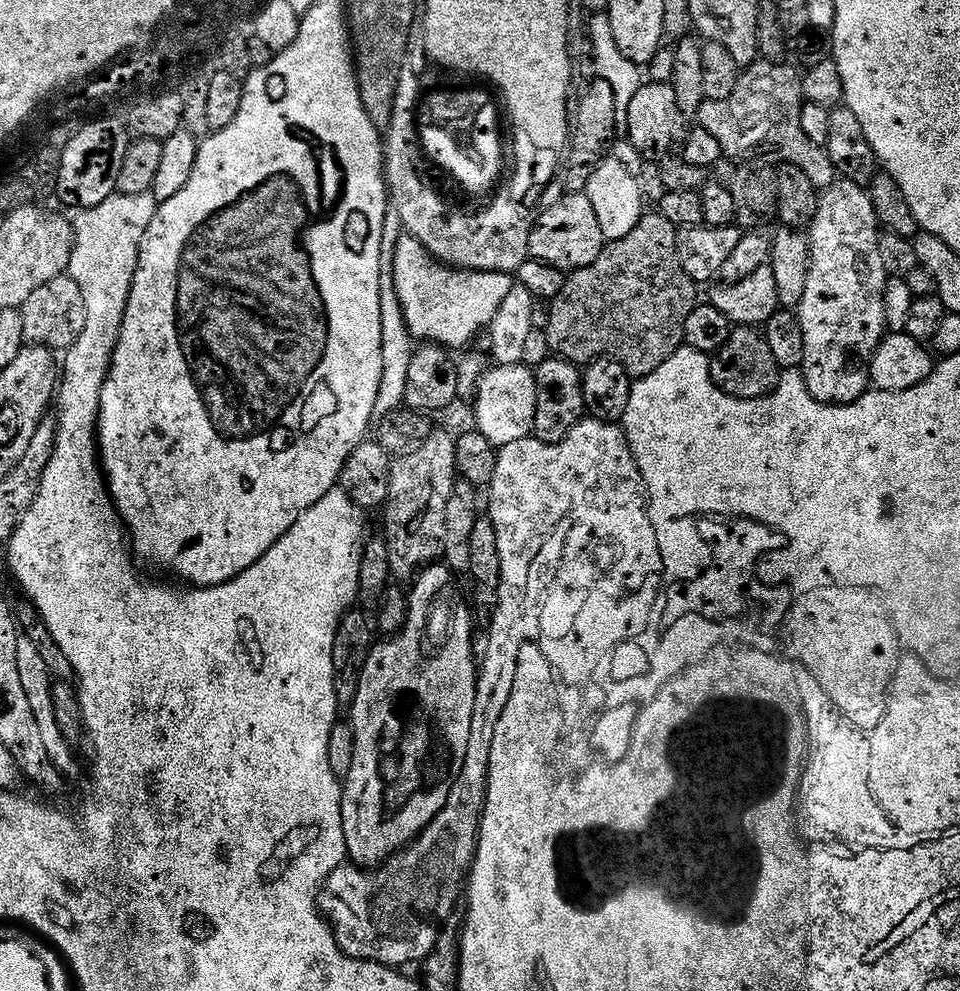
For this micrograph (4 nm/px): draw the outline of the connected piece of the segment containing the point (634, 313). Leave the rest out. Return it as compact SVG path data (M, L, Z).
M658 214L641 215L638 226L621 240L613 240L590 266L577 268L565 279L561 292L551 301L548 312L548 336L551 351L561 360L587 366L593 360L607 358L622 365L629 377L649 376L684 344L686 318L698 306L697 285L685 275L676 253L678 230Z

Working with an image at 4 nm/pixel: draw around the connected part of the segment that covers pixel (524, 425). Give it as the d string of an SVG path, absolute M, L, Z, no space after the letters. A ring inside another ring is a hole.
M519 362L489 367L476 388L474 406L476 406L475 431L484 435L497 449L503 450L507 444L517 444L519 440L529 439L533 435L536 409L536 377L533 369Z

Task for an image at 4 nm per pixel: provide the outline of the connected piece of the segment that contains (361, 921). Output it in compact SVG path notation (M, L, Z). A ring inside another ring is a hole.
M501 614L488 632L488 649L485 650L484 656L482 652L476 674L476 713L470 722L470 742L464 765L450 790L450 798L444 809L420 831L420 835L404 851L397 852L380 867L365 870L359 864L345 862L324 879L324 885L320 887L318 907L332 925L338 946L350 958L389 966L419 965L434 950L444 923L457 911L456 903L459 900L461 903L466 873L471 869L476 854L476 842L480 835L480 811L483 810L488 795L488 767L494 730L496 723L502 718L502 710L506 710L506 702L510 702L510 694L514 690L514 674L518 674L518 654L525 643L520 639L517 628L515 619Z

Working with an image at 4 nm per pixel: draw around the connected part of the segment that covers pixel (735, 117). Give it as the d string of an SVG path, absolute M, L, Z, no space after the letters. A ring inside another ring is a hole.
M757 60L739 73L728 100L702 102L697 125L718 141L731 163L770 164L772 168L788 163L802 170L817 192L823 192L837 183L838 173L827 151L821 145L813 146L804 130L801 82L799 71L782 66L780 62Z

